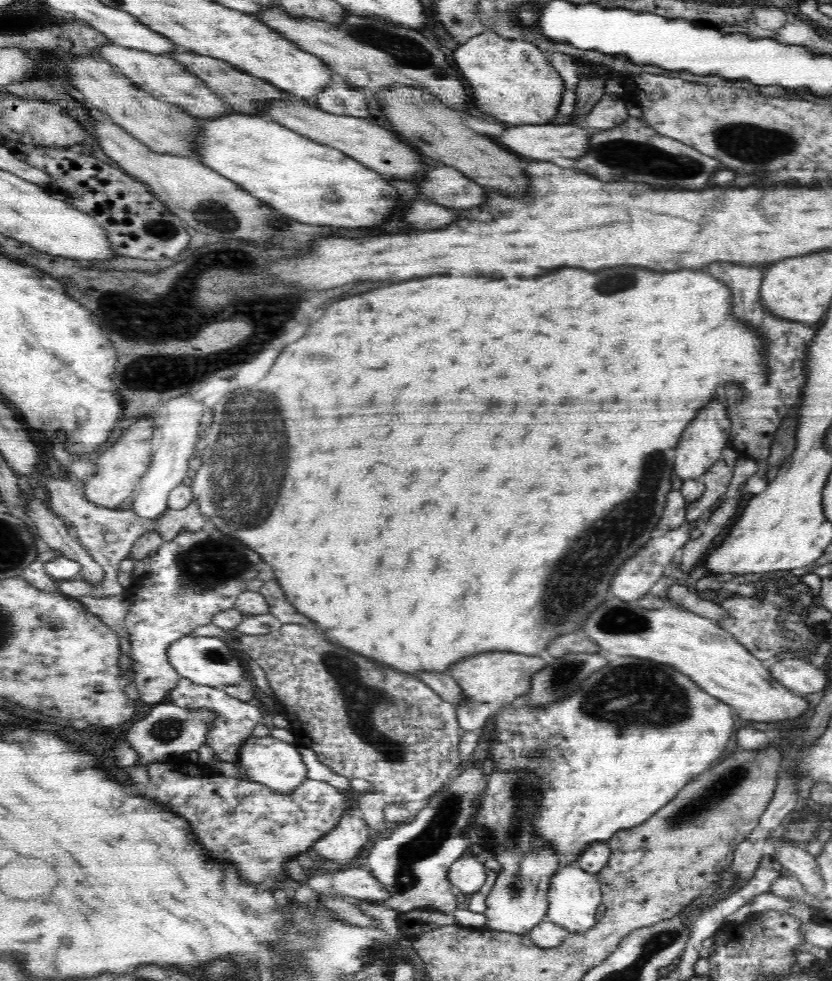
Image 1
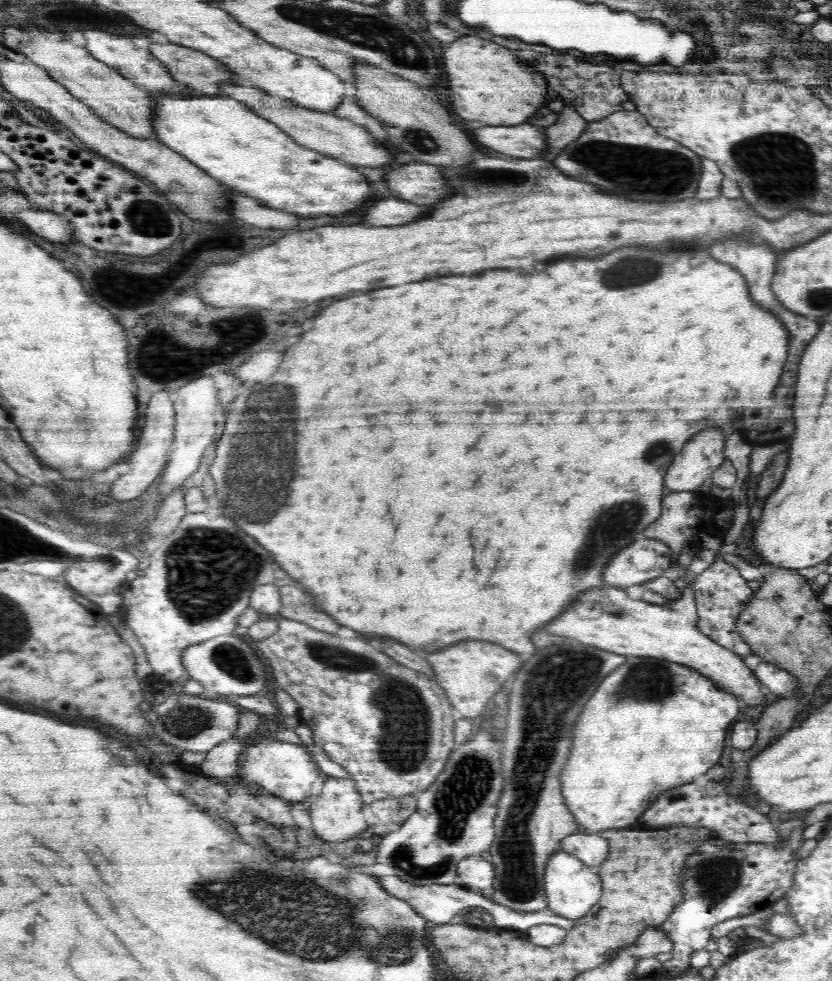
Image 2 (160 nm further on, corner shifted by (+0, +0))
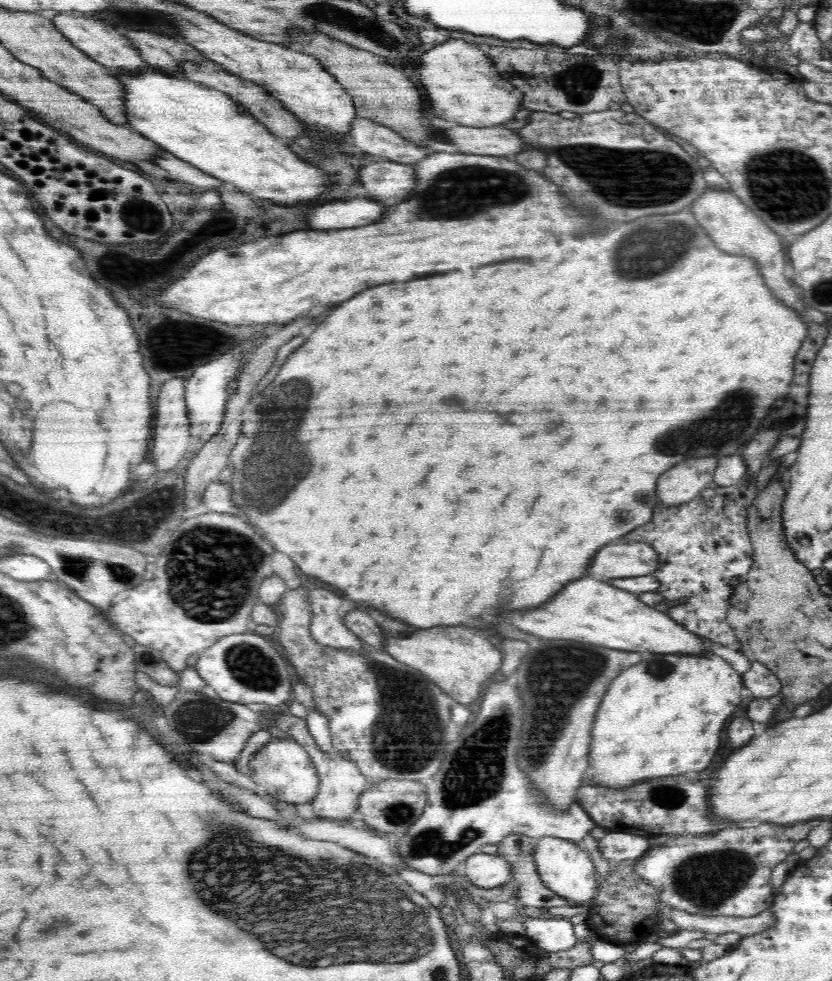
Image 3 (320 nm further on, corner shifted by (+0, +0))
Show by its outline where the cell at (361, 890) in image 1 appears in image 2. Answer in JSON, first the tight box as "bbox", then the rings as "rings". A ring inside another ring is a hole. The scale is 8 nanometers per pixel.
{"bbox":[376,863,488,925],"rings":[[[380,863],[380,876],[376,877],[378,877],[378,881],[382,883],[386,891],[402,900],[406,899],[406,902],[414,906],[416,911],[426,921],[436,922],[439,925],[459,920],[462,914],[473,912],[475,908],[486,908],[486,904],[488,904],[488,898],[484,897],[480,892],[456,885],[455,883],[451,885],[435,884],[418,886],[406,882],[404,879],[398,877],[396,873],[392,872],[390,865],[386,866],[386,864],[382,863]]]}

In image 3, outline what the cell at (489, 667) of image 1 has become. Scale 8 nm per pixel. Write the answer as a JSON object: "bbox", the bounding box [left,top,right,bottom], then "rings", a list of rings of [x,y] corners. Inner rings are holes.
{"bbox":[378,616,505,706],"rings":[[[388,616],[378,625],[383,632],[383,652],[428,675],[430,680],[462,705],[467,706],[482,696],[482,684],[490,680],[505,657],[492,642],[462,625],[422,629]]]}

